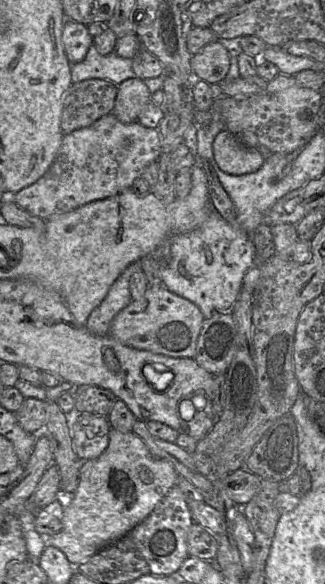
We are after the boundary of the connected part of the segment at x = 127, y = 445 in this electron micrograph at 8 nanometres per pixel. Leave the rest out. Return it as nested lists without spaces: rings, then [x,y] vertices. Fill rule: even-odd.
[[[111,428],[107,449],[99,457],[82,462],[77,489],[71,496],[62,496],[62,529],[46,538],[47,544],[61,550],[75,567],[87,562],[98,551],[124,537],[146,519],[167,492],[177,485],[178,478],[174,466],[152,455],[144,441],[134,432],[123,433]]]

